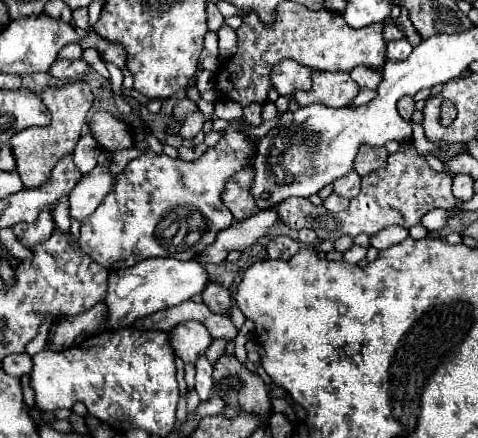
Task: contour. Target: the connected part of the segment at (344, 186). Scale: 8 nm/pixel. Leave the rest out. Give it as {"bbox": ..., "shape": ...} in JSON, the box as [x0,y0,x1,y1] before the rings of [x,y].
{"bbox":[333,171,361,199],"shape":[[[349,171],[349,175],[337,179],[337,183],[333,183],[333,185],[335,185],[337,195],[353,199],[359,195],[359,183],[361,183],[361,177],[355,171]]]}

